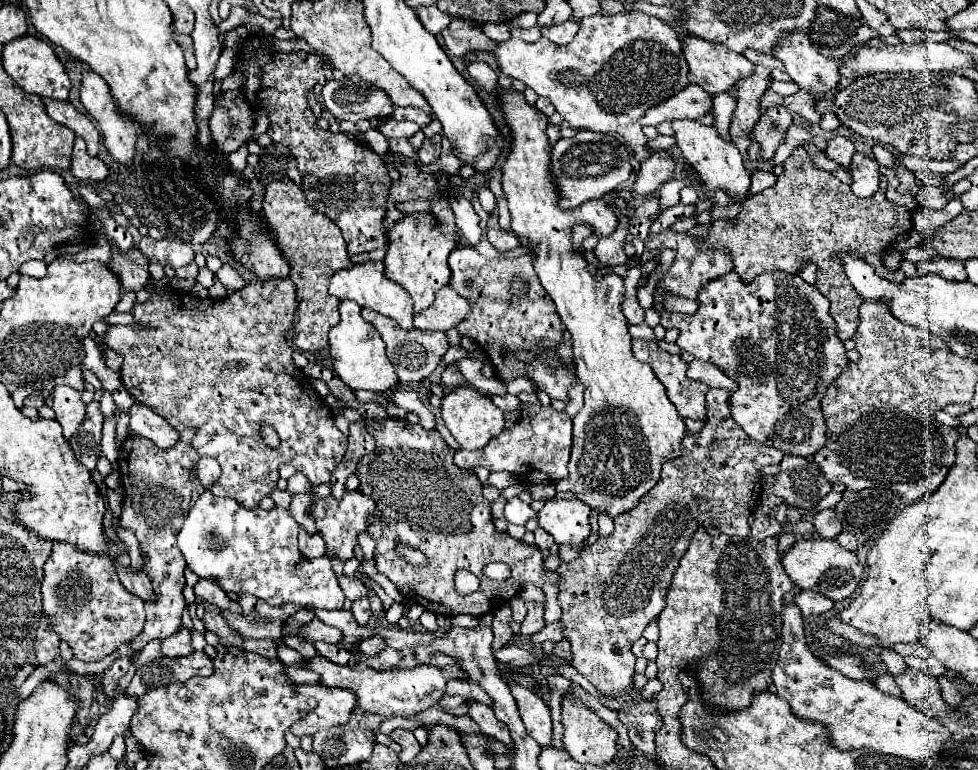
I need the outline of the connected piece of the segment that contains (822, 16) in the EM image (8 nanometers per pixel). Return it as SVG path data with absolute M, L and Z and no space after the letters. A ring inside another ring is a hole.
M819 7L817 9L817 17L811 23L811 43L817 49L823 47L841 47L845 45L851 35L863 25L861 17L855 17L855 21L851 21L851 17L839 17L839 13L835 13L833 9L827 7Z

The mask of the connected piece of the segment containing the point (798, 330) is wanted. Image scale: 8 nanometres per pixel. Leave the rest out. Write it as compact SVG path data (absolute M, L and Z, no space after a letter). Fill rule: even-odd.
M731 271L699 291L699 309L693 315L661 311L661 325L665 329L677 329L677 345L691 353L695 359L711 361L723 369L739 389L731 393L729 409L739 427L755 441L781 449L787 455L809 457L825 445L825 417L821 411L821 399L829 385L849 365L843 341L837 337L837 327L829 315L829 299L819 293L815 285L805 283L799 275L775 271L761 273L751 283L743 283L741 277Z

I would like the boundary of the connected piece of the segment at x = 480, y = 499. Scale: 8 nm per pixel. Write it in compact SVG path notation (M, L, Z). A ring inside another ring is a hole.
M381 419L383 425L381 431L371 431L375 437L377 449L369 455L365 455L357 465L357 475L361 479L361 491L379 503L377 507L385 513L385 523L373 523L369 527L369 535L375 541L375 565L379 573L383 573L387 579L393 581L393 585L399 589L399 593L405 599L417 601L431 613L439 613L445 617L453 615L473 615L481 617L483 613L495 613L495 609L501 609L507 601L511 601L517 593L521 593L525 583L535 583L539 587L547 583L559 585L559 573L547 571L543 567L543 553L537 549L537 545L527 545L519 539L513 539L509 533L495 531L493 517L489 513L489 501L483 497L481 481L473 471L465 471L453 463L455 449L449 447L439 431L429 431L421 427L419 423L409 423L405 419ZM403 541L409 545L415 545L415 549L421 549L429 557L427 567L411 567L405 561L401 561L399 555L395 555L395 543ZM501 561L509 565L511 577L503 581L493 581L483 573L483 567ZM457 569L471 569L481 581L477 593L473 595L459 595L453 587L453 575Z

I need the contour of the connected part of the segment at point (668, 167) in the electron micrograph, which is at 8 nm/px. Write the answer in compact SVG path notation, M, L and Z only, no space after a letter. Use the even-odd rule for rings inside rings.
M659 151L641 163L639 171L635 173L633 191L643 197L655 195L663 187L663 183L667 183L673 177L673 173L675 173L675 159L669 153Z

